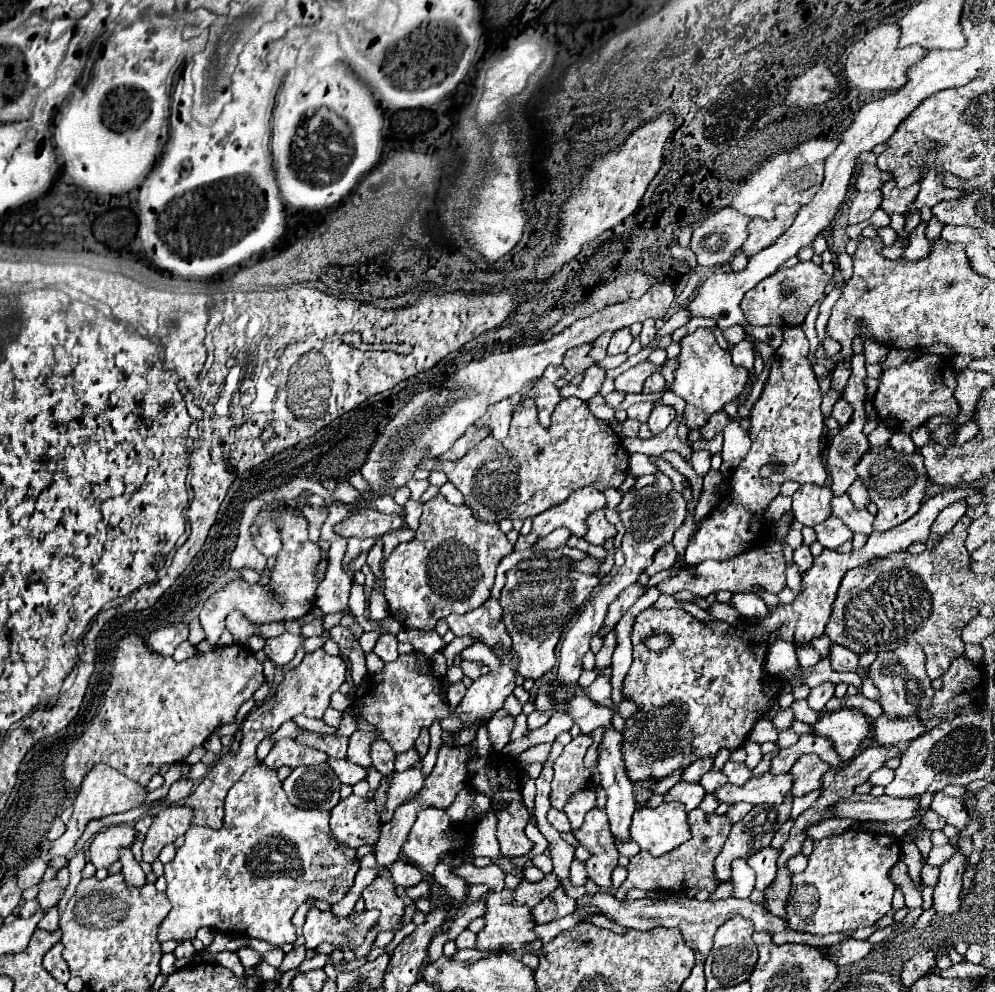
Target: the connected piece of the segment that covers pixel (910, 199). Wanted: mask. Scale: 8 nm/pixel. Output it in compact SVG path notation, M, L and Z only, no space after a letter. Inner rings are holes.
M890 178L884 186L882 186L882 204L880 208L886 212L886 214L906 214L908 208L914 204L916 196L918 196L918 190L920 190L920 182L914 182L912 186L908 188L898 188L896 186L896 180Z

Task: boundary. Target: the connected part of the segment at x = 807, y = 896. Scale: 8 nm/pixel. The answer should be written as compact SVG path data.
M846 830L844 834L838 836L814 840L814 850L808 856L808 868L800 874L792 874L790 896L786 900L788 926L796 932L810 932L818 936L872 926L892 908L894 884L890 880L890 868L898 862L898 858L900 842L894 836Z

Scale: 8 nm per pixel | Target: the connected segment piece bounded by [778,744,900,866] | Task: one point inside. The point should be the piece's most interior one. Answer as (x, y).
(836, 784)

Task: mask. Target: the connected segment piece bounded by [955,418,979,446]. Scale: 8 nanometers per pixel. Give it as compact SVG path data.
M973 418L964 425L961 425L956 433L955 445L962 445L972 438L974 438L979 432L975 419Z

